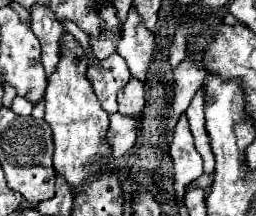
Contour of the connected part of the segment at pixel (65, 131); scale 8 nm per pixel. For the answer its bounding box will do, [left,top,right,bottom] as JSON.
[44,34,110,188]

